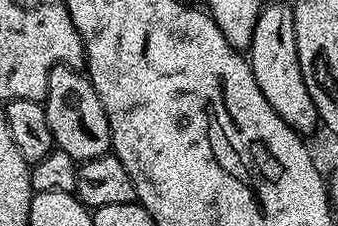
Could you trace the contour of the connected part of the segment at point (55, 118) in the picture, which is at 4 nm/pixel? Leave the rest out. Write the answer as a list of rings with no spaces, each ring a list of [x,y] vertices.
[[[57,65],[48,75],[48,91],[44,102],[48,127],[52,127],[54,144],[79,163],[107,156],[111,152],[108,115],[92,87],[90,78],[79,70]]]

